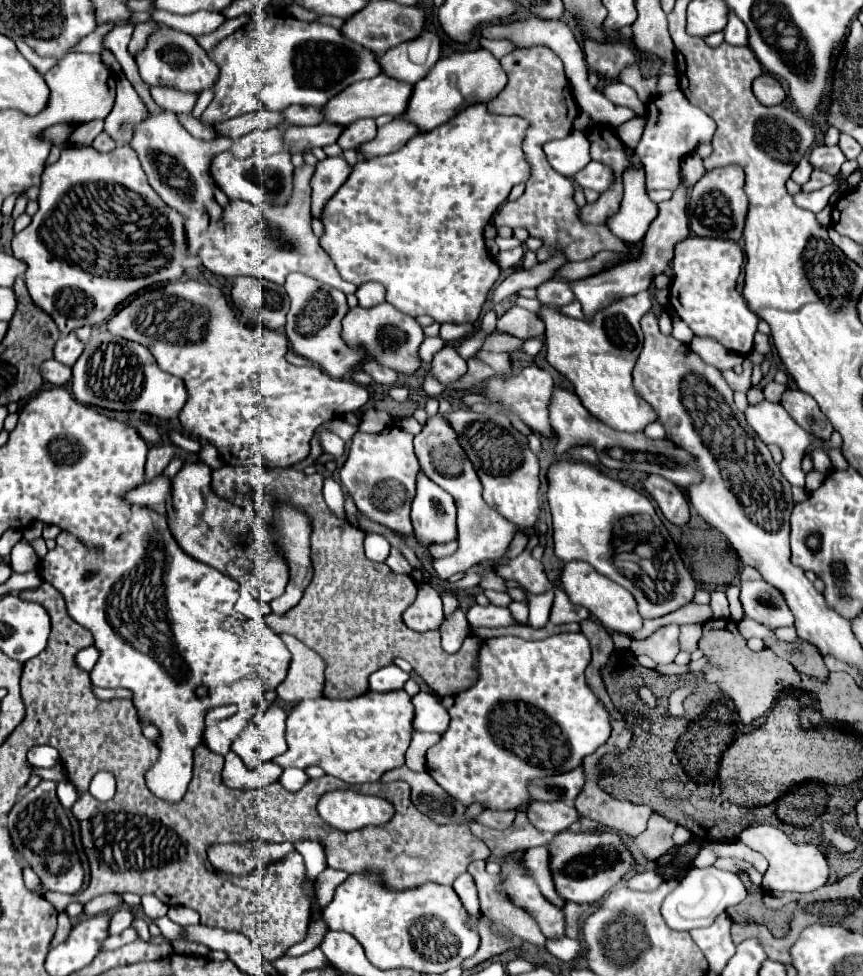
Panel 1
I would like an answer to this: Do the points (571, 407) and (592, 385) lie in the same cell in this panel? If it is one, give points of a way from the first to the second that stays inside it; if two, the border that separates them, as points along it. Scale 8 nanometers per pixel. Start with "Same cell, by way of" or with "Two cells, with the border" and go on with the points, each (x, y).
Two cells, with the border (571, 388), (581, 399), (583, 406), (597, 420), (604, 422), (609, 428), (617, 430), (617, 432), (629, 434), (644, 433)

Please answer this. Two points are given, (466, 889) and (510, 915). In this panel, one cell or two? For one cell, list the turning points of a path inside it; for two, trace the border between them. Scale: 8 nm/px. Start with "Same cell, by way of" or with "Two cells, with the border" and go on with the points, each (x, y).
Two cells, with the border (468, 872), (473, 877), (473, 880), (475, 881), (478, 890), (478, 897), (480, 900), (480, 916)

